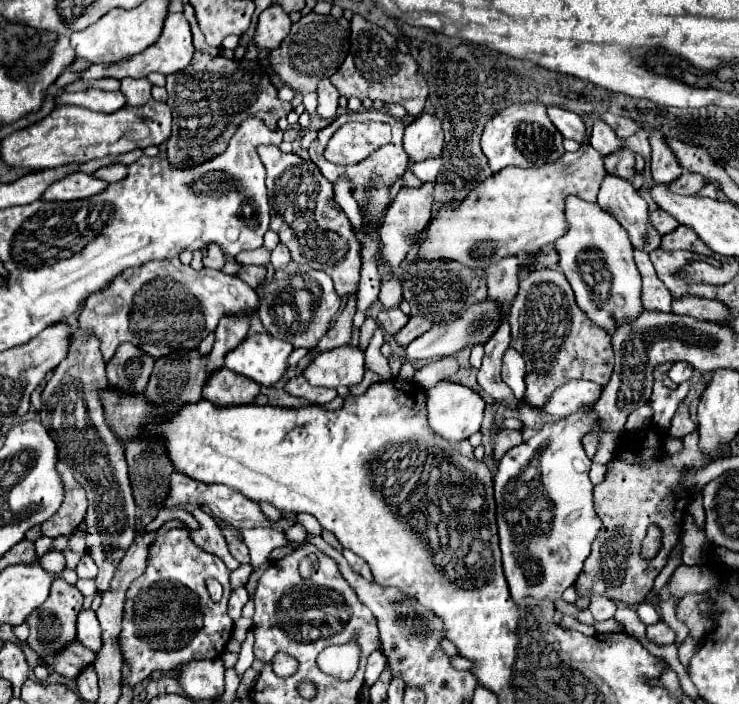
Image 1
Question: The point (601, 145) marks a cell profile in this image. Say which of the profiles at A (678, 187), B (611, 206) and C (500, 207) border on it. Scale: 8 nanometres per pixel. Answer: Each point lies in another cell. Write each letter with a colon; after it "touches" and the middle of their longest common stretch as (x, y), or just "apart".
A: apart
B: apart
C: touches (596, 150)

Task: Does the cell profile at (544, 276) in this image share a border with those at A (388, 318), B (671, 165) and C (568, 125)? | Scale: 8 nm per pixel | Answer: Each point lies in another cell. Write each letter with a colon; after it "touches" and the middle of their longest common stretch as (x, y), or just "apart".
A: apart
B: apart
C: apart

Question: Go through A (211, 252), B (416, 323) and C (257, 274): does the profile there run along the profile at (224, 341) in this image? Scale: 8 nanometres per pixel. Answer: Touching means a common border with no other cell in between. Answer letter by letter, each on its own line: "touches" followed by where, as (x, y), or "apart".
A: apart
B: apart
C: apart

